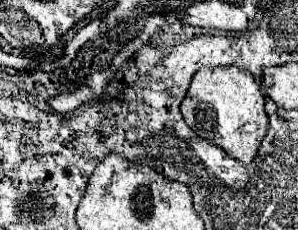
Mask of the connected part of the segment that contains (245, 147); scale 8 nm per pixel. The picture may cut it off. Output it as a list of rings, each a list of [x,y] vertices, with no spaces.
[[[228,65],[228,67],[202,67],[194,73],[190,89],[180,105],[180,111],[184,115],[186,125],[198,133],[202,139],[220,145],[230,157],[250,163],[266,135],[268,129],[268,115],[264,111],[264,95],[260,93],[260,85],[254,81],[254,77],[246,71],[240,71],[236,65]]]

